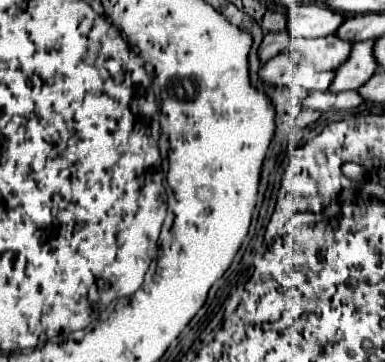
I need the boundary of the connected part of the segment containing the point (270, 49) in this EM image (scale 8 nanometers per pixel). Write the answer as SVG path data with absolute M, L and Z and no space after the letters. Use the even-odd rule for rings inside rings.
M268 32L262 40L258 54L262 62L268 62L270 58L274 58L276 54L280 54L286 48L288 48L288 32Z

